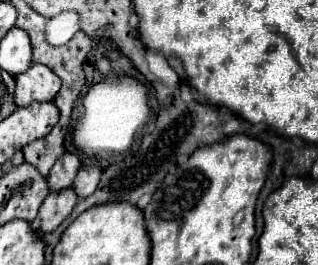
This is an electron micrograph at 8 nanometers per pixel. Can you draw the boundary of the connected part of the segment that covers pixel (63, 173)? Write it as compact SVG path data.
M64 154L50 170L48 174L48 188L50 192L60 192L64 188L70 188L80 168L80 160L76 154Z

